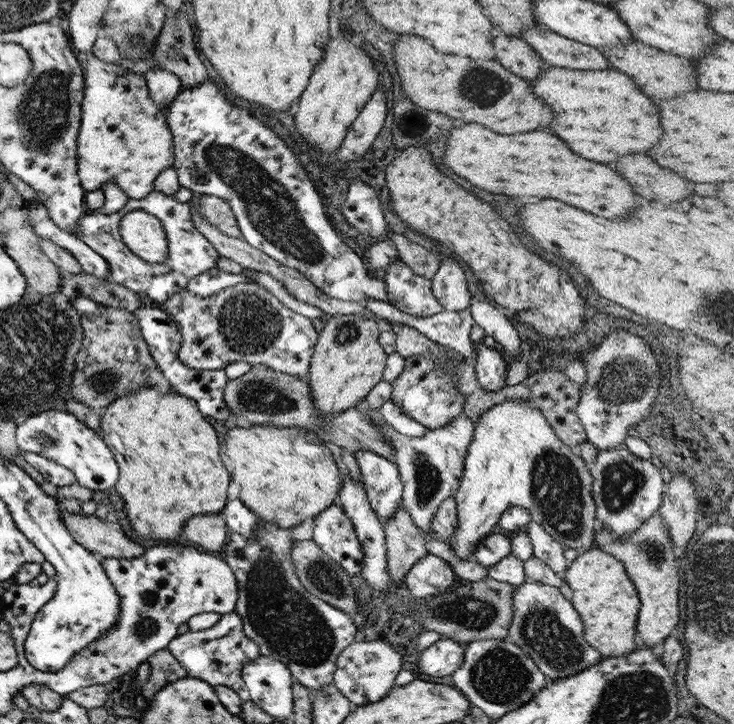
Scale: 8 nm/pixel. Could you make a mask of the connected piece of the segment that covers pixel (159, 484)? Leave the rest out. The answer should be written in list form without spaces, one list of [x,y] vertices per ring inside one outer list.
[[[155,387],[137,388],[128,395],[118,396],[105,407],[99,421],[102,441],[111,451],[118,466],[113,488],[125,504],[128,528],[141,541],[177,540],[189,516],[216,514],[226,503],[225,489],[230,475],[219,460],[219,444],[213,426],[197,410],[196,402],[186,396],[167,392],[157,394]]]

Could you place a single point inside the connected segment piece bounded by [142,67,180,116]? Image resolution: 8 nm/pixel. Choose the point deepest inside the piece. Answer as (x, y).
(163, 86)

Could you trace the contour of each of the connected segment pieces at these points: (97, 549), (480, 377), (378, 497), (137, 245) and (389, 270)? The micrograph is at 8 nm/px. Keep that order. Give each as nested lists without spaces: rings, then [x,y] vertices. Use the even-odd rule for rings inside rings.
[[[59,501],[58,507],[60,508],[59,518],[61,518],[63,526],[67,527],[67,530],[71,533],[72,539],[79,546],[86,548],[90,553],[99,558],[110,559],[115,557],[116,559],[121,559],[124,557],[137,557],[143,556],[143,553],[146,551],[145,547],[130,540],[119,524],[107,523],[103,519],[97,519],[94,515],[69,514],[60,505]]]
[[[482,342],[471,344],[474,348],[474,368],[477,384],[485,391],[497,391],[505,387],[505,354],[497,346],[487,347]]]
[[[357,451],[354,457],[368,503],[377,520],[385,524],[402,502],[402,482],[396,464],[371,451]]]
[[[131,210],[118,222],[118,235],[127,249],[144,263],[163,263],[167,257],[167,241],[158,218]]]
[[[400,259],[391,261],[379,275],[385,283],[387,303],[407,316],[427,317],[442,312],[430,289],[430,280],[413,274]]]

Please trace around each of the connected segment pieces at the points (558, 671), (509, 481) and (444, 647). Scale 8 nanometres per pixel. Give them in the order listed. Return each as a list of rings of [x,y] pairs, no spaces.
[[[524,582],[512,592],[512,617],[508,626],[507,639],[516,644],[547,678],[547,682],[564,676],[576,675],[579,671],[598,663],[602,656],[584,639],[580,618],[577,618],[568,596],[554,586]]]
[[[523,399],[500,402],[482,412],[474,422],[474,431],[467,447],[458,489],[453,495],[457,520],[449,546],[458,559],[462,561],[471,559],[475,545],[491,534],[491,528],[498,524],[503,509],[520,506],[529,511],[530,520],[540,524],[547,535],[556,540],[563,550],[572,554],[586,551],[593,548],[594,530],[597,524],[591,487],[592,476],[589,465],[574,449],[562,443],[553,432],[552,426],[545,417],[542,417],[539,408]]]
[[[441,637],[419,654],[418,668],[423,674],[442,677],[451,674],[463,658],[464,647],[452,638]]]

